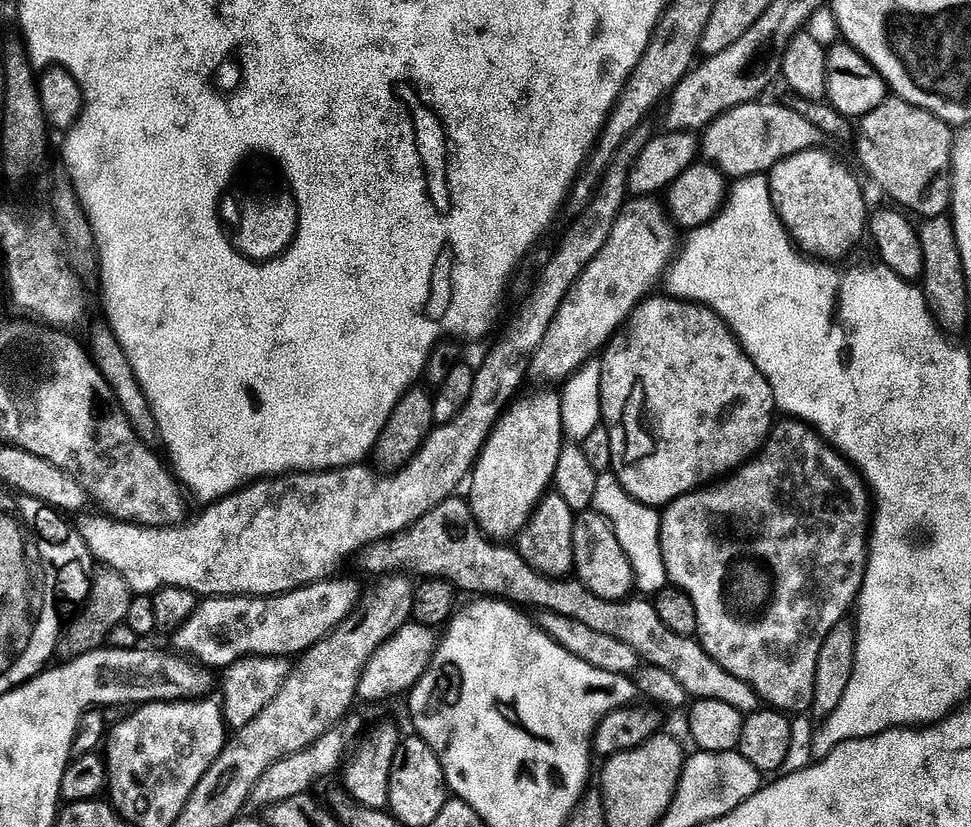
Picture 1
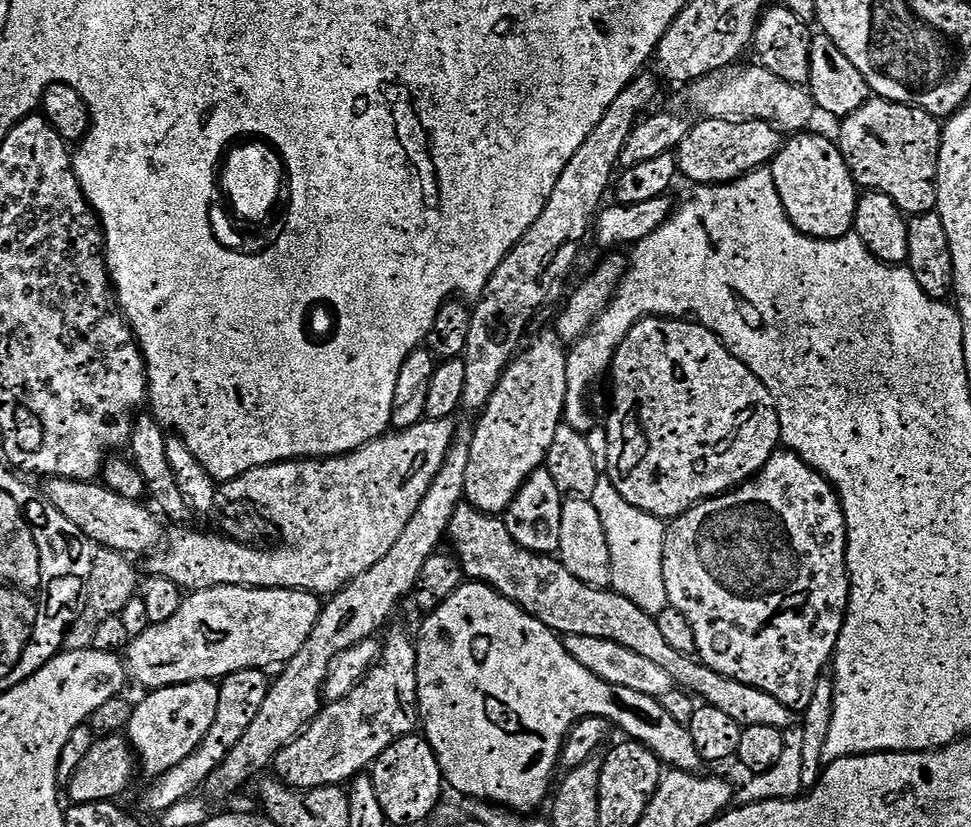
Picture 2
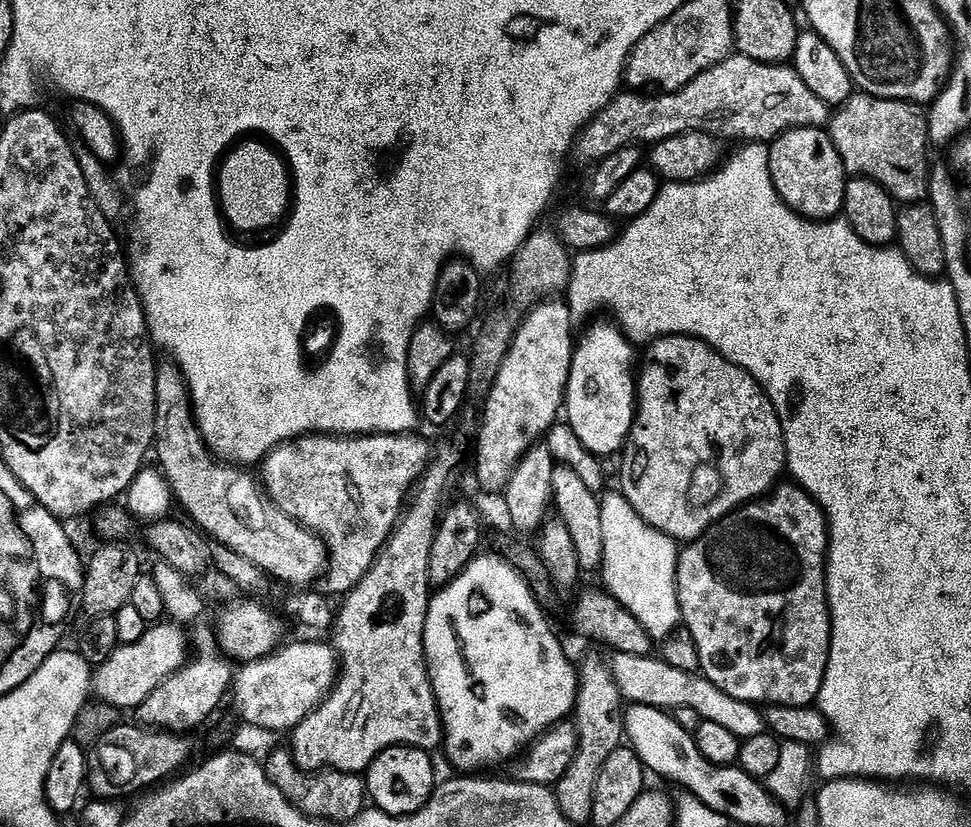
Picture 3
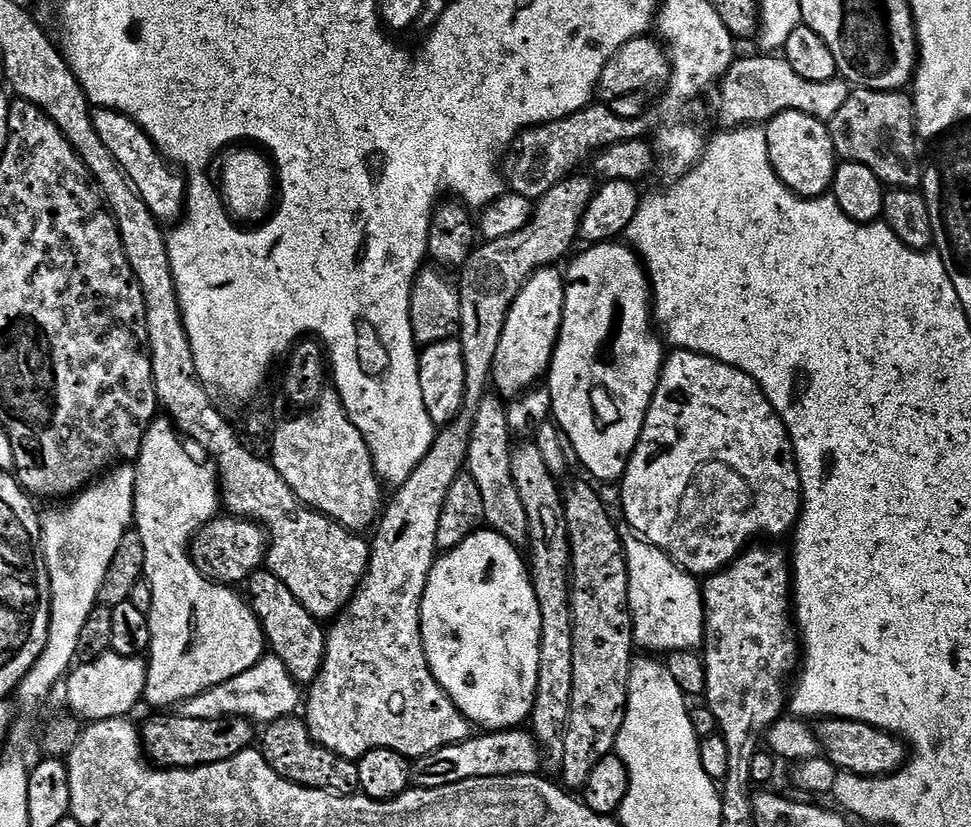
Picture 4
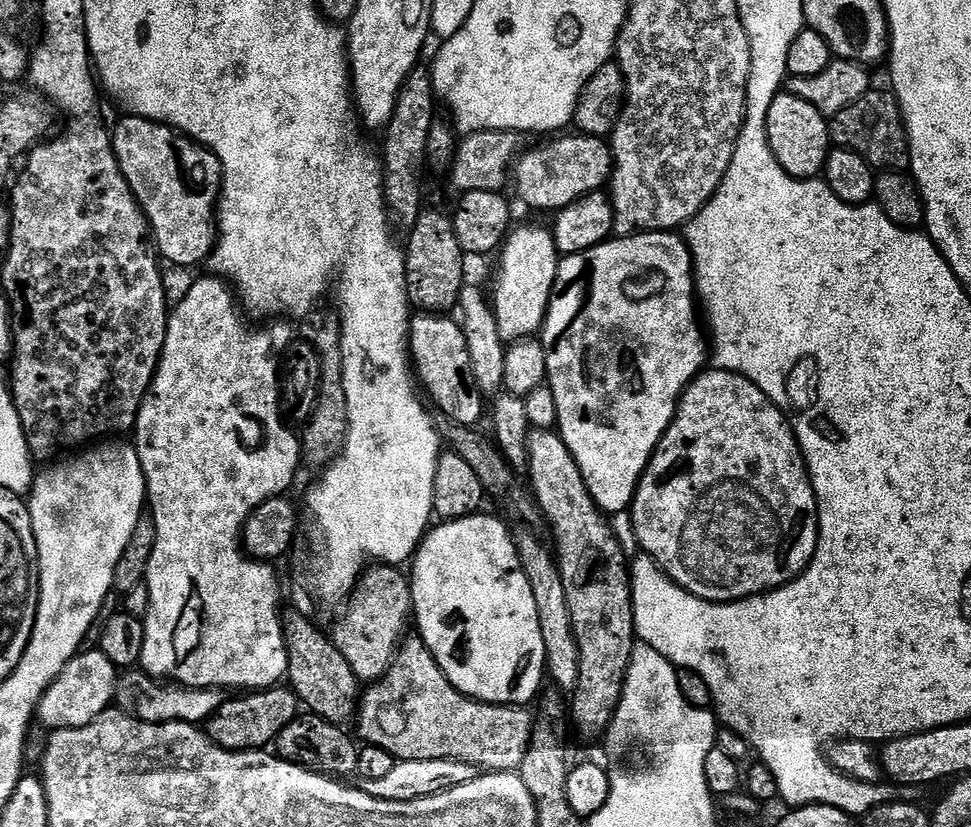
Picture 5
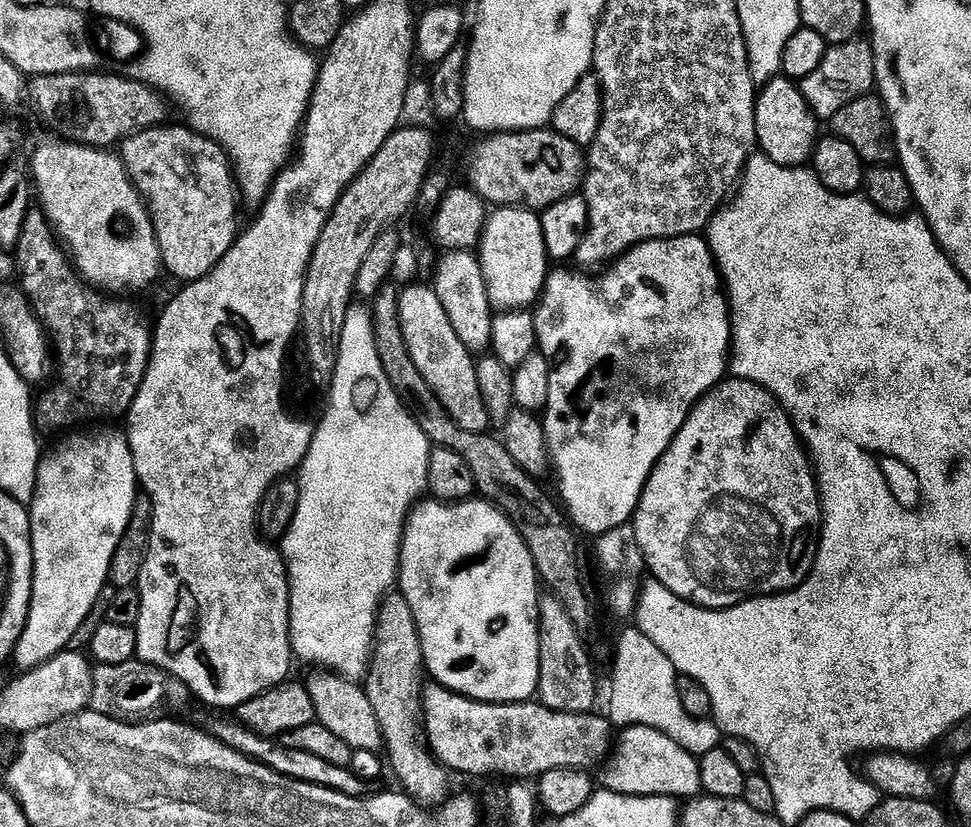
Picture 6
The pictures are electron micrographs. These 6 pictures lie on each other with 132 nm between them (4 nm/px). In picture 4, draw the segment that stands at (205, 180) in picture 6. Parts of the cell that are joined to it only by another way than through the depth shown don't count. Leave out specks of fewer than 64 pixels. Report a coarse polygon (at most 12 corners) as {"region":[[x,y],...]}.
{"region":[[92,112],[94,130],[154,218],[175,225],[185,177],[129,116]]}

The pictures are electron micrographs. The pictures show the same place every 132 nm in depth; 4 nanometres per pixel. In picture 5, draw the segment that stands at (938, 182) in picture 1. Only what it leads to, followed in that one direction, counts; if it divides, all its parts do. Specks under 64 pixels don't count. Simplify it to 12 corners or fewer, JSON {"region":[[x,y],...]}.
{"region":[[870,90],[831,117],[833,145],[873,170],[909,163],[895,96]]}

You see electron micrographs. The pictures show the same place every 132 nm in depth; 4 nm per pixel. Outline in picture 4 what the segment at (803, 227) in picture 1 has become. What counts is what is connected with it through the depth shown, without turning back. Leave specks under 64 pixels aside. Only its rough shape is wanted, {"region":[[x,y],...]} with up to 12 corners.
{"region":[[783,112],[764,133],[791,192],[820,198],[838,157],[825,121]]}

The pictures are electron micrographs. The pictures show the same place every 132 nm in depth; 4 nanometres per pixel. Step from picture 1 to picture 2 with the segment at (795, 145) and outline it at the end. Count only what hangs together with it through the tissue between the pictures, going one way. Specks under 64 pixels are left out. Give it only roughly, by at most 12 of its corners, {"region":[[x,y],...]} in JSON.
{"region":[[705,117],[674,150],[696,186],[771,165],[781,129]]}

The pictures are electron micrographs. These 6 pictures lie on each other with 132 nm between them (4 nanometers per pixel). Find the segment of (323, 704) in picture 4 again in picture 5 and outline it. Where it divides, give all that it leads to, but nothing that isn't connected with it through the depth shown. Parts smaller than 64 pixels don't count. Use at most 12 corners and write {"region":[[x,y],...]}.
{"region":[[412,634],[358,700],[397,760],[519,769],[534,716],[484,704]]}

